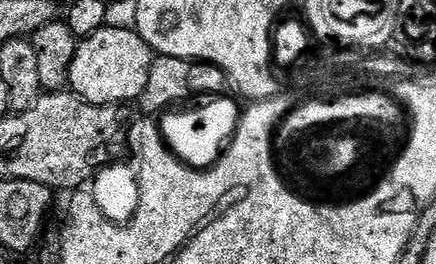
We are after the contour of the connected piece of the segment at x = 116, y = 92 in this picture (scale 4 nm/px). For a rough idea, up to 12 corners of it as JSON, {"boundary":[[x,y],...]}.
{"boundary":[[109,24],[77,45],[68,86],[90,104],[135,103],[154,51]]}

